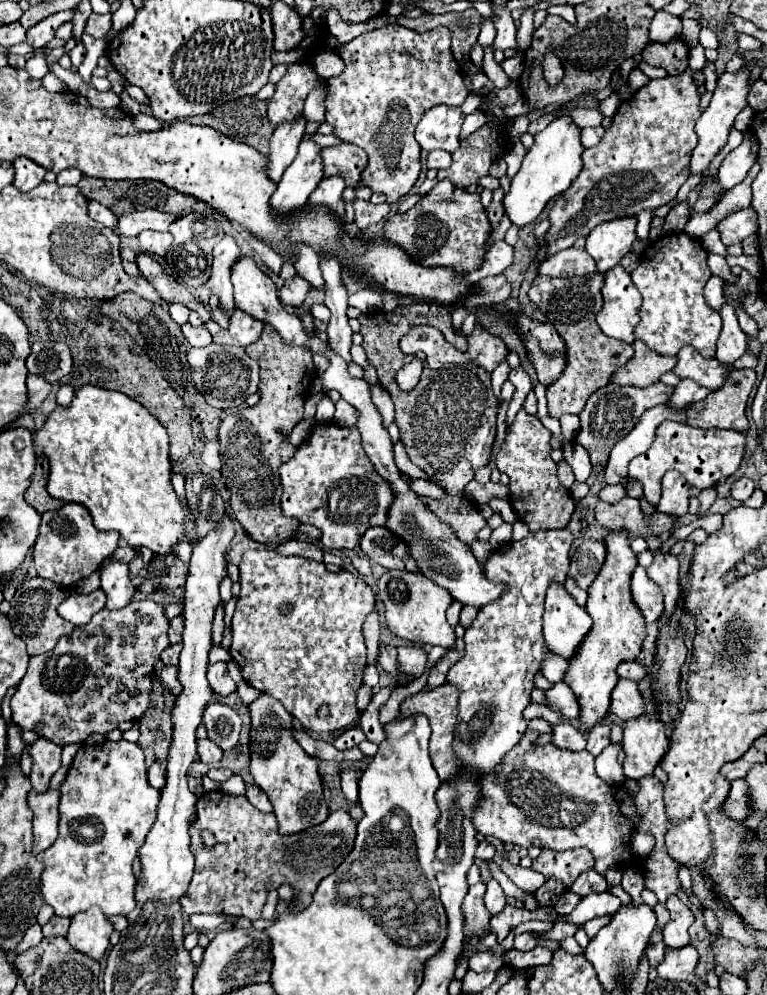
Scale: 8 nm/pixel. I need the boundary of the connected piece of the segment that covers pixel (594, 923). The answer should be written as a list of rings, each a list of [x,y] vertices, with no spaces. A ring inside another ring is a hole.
[[[603,916],[603,918],[595,918],[595,920],[585,922],[585,924],[583,924],[583,930],[587,932],[587,938],[593,940],[593,938],[597,936],[597,932],[599,932],[603,926],[607,926],[609,920],[611,920],[611,916]]]

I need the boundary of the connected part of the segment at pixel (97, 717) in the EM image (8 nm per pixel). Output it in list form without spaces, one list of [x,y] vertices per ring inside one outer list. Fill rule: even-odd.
[[[133,600],[129,606],[115,612],[103,608],[89,624],[77,626],[69,636],[61,636],[51,652],[31,656],[27,674],[11,698],[13,722],[25,730],[33,730],[57,746],[69,746],[83,744],[87,736],[97,732],[107,734],[119,728],[121,722],[139,720],[151,704],[151,676],[155,672],[155,662],[169,646],[167,626],[169,620],[163,616],[163,606],[151,600]]]

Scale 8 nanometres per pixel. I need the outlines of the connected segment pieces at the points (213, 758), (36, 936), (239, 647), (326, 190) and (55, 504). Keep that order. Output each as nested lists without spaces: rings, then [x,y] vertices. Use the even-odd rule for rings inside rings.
[[[209,738],[197,740],[197,754],[203,764],[213,764],[213,766],[219,764],[223,758],[223,750],[217,748],[217,744],[213,744]]]
[[[33,924],[27,932],[25,932],[25,938],[21,940],[21,944],[17,946],[15,952],[21,952],[21,950],[27,950],[31,946],[37,946],[39,942],[43,940],[43,932],[41,932],[41,926],[39,924]]]
[[[247,550],[239,564],[241,594],[237,610],[233,614],[231,630],[231,658],[241,666],[243,678],[257,690],[267,692],[281,700],[285,708],[309,730],[329,732],[351,724],[359,710],[355,706],[355,694],[363,680],[365,670],[365,636],[363,622],[375,608],[375,594],[363,578],[353,576],[347,570],[329,572],[323,562],[307,558],[279,556],[275,550]],[[329,704],[331,716],[321,720],[317,708]]]
[[[325,178],[319,182],[319,186],[315,188],[315,192],[309,196],[309,208],[313,206],[325,206],[329,212],[333,212],[333,216],[337,220],[343,220],[343,200],[341,200],[341,192],[345,190],[345,182],[341,178]]]
[[[37,460],[37,466],[35,466],[35,472],[31,476],[31,484],[25,492],[25,500],[39,512],[49,512],[49,510],[59,510],[63,506],[63,500],[57,500],[57,498],[51,498],[47,492],[45,492],[45,480],[47,480],[47,468],[45,468],[45,462]]]

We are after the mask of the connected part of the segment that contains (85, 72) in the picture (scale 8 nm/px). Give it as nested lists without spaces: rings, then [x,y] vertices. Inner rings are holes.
[[[83,33],[81,41],[85,44],[85,48],[87,48],[87,54],[85,54],[85,60],[79,66],[79,76],[83,78],[85,84],[91,84],[91,70],[97,66],[99,56],[105,54],[105,41],[86,33]]]

